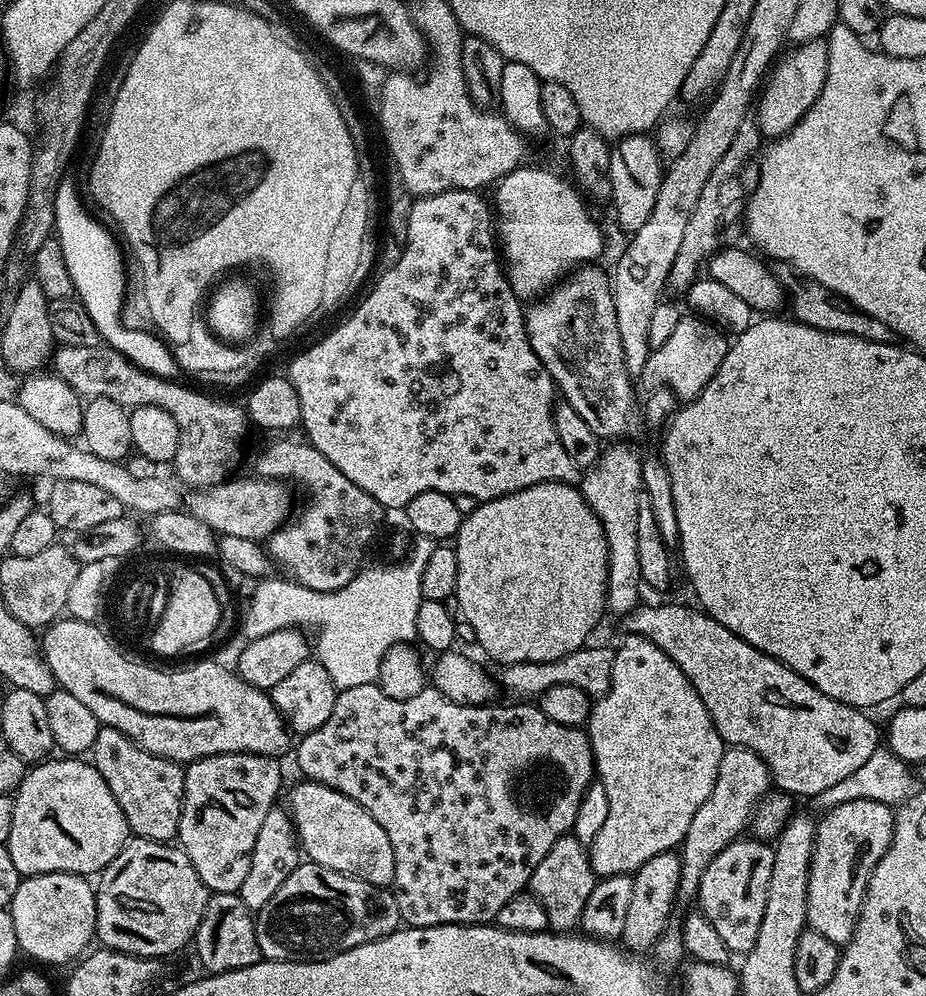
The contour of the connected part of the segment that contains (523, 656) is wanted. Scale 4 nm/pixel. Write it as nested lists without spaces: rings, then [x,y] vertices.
[[[542,482],[542,483],[541,483],[541,484],[539,484],[539,485],[538,485],[538,486],[530,486],[530,487],[529,487],[529,488],[527,488],[527,489],[526,489],[526,490],[518,490],[518,491],[517,491],[517,492],[515,492],[515,493],[514,493],[514,494],[506,494],[506,495],[505,495],[505,496],[503,496],[503,497],[502,497],[502,498],[494,498],[494,499],[493,499],[493,500],[486,500],[486,501],[483,501],[483,502],[480,502],[480,503],[477,503],[477,509],[476,509],[476,510],[475,510],[475,511],[474,511],[474,512],[473,512],[473,513],[467,513],[467,515],[465,515],[465,518],[464,518],[464,521],[463,521],[463,522],[462,522],[462,523],[460,523],[460,528],[459,528],[459,529],[458,529],[458,531],[457,531],[457,532],[456,532],[456,534],[455,534],[455,537],[454,537],[454,547],[455,547],[455,550],[456,550],[456,553],[457,553],[457,554],[458,554],[458,586],[457,586],[457,587],[456,587],[456,595],[455,595],[455,597],[454,597],[454,604],[455,604],[455,607],[456,607],[456,608],[457,608],[457,609],[458,609],[458,612],[459,612],[459,608],[458,608],[458,607],[460,607],[460,612],[461,612],[461,613],[460,613],[460,612],[459,612],[459,615],[460,615],[460,616],[461,616],[461,617],[462,617],[462,620],[463,620],[463,616],[462,616],[462,615],[464,615],[464,620],[465,620],[465,622],[466,622],[466,623],[468,623],[468,624],[469,624],[469,626],[470,626],[470,627],[472,627],[472,632],[473,632],[473,634],[474,634],[474,635],[476,635],[476,640],[477,640],[477,642],[478,642],[478,643],[480,643],[480,648],[481,648],[481,650],[482,650],[482,651],[484,651],[484,652],[485,652],[485,654],[486,654],[486,655],[488,655],[488,656],[489,656],[489,658],[490,658],[490,659],[492,659],[492,660],[497,660],[497,662],[498,662],[498,663],[500,663],[500,666],[507,666],[507,665],[510,665],[510,664],[525,664],[525,663],[526,663],[526,662],[550,662],[550,661],[551,661],[551,660],[561,660],[561,658],[562,658],[562,657],[564,657],[564,656],[565,656],[565,655],[566,655],[566,654],[570,654],[570,653],[571,653],[571,652],[577,652],[577,651],[578,651],[578,650],[579,650],[579,649],[580,649],[580,648],[583,648],[583,647],[585,647],[585,645],[587,645],[587,644],[588,644],[588,643],[589,643],[589,640],[588,640],[588,635],[590,635],[590,634],[591,634],[591,632],[592,632],[592,631],[594,631],[594,630],[595,630],[595,628],[596,628],[596,623],[598,623],[598,622],[599,622],[599,620],[600,620],[600,619],[602,619],[602,618],[603,618],[603,616],[606,616],[606,605],[607,605],[607,603],[608,603],[608,547],[607,547],[607,546],[606,546],[606,538],[605,538],[605,537],[604,537],[604,531],[603,531],[603,530],[602,530],[602,526],[601,526],[601,525],[600,525],[600,520],[599,520],[599,519],[598,519],[598,518],[597,518],[597,517],[596,517],[596,515],[595,515],[595,514],[594,514],[594,510],[592,510],[592,509],[591,509],[591,508],[590,508],[590,506],[589,506],[589,505],[588,505],[588,503],[587,503],[587,502],[586,502],[586,498],[585,498],[585,497],[584,497],[584,495],[582,495],[582,494],[581,494],[581,493],[580,493],[580,490],[579,490],[579,487],[577,487],[577,485],[576,485],[576,484],[575,484],[575,483],[570,483],[570,484],[559,484],[559,483],[558,483],[558,482]]]

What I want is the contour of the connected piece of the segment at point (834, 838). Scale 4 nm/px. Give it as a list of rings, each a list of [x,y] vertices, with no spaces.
[[[855,800],[827,809],[821,816],[824,817],[819,817],[816,824],[806,910],[802,916],[808,919],[807,927],[822,934],[822,938],[830,938],[830,942],[843,946],[854,934],[872,871],[892,841],[894,812],[882,802]]]

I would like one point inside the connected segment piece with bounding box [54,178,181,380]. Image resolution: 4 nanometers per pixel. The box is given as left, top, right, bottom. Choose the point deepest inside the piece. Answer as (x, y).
(96, 265)

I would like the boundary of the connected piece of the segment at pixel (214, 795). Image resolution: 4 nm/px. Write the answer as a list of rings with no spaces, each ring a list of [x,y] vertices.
[[[231,752],[221,756],[207,756],[193,760],[184,768],[184,805],[180,811],[179,847],[190,858],[198,878],[207,886],[209,893],[239,893],[242,878],[250,866],[254,850],[254,838],[262,826],[262,818],[277,803],[276,795],[280,792],[279,759],[271,756],[259,756],[249,752]]]

